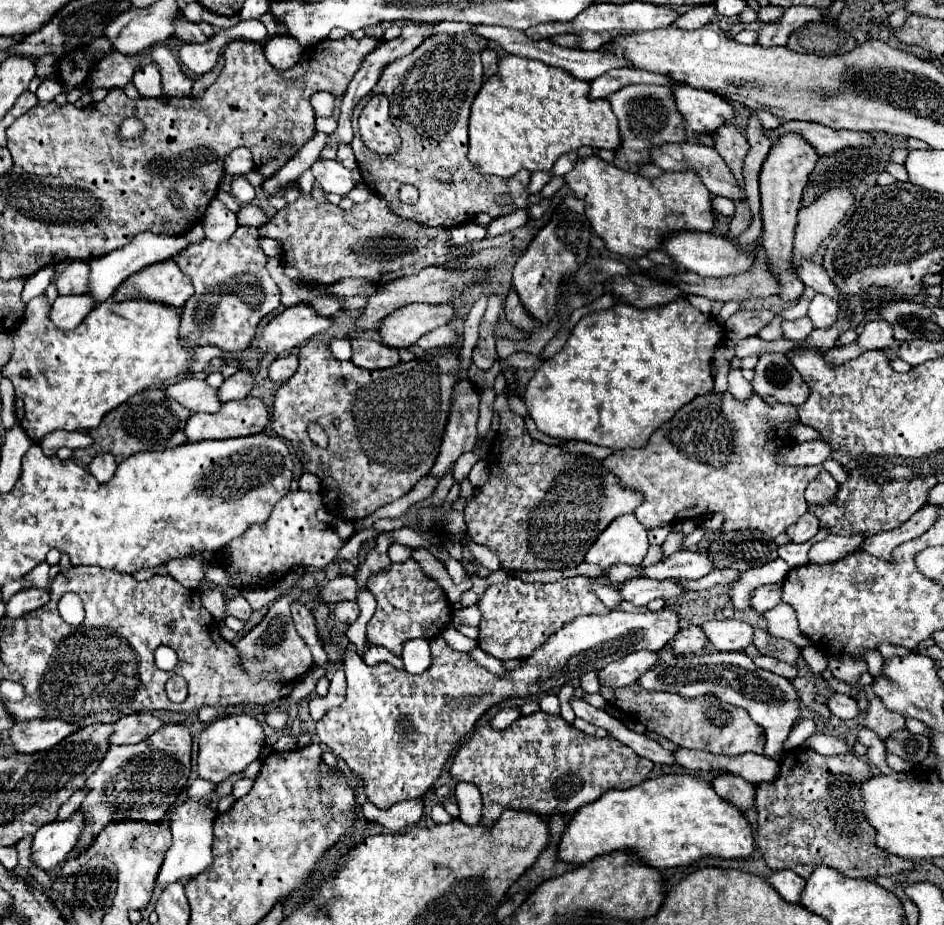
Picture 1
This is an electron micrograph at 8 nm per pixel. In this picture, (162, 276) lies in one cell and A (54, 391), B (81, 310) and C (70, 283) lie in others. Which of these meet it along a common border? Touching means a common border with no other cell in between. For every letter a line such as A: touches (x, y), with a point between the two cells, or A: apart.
A: touches (148, 299)
B: apart
C: apart

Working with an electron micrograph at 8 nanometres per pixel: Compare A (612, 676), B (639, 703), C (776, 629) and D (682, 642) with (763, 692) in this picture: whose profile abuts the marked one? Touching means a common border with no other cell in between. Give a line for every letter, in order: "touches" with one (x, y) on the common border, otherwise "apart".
A: touches (647, 669)
B: touches (717, 698)
C: apart
D: touches (682, 654)

